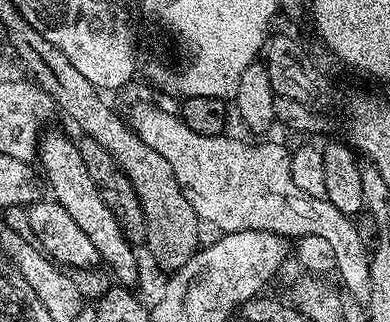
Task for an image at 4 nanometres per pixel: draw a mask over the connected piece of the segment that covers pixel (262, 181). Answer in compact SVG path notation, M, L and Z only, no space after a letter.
M153 104L147 106L136 106L132 110L131 125L136 131L137 136L146 144L150 144L150 148L154 148L154 152L158 152L158 156L163 156L166 164L170 164L170 168L174 168L174 176L178 180L178 184L182 188L182 192L186 196L186 200L190 200L190 208L194 208L196 215L200 217L201 223L217 226L217 231L229 234L230 232L246 232L247 230L261 230L262 232L274 232L280 234L289 240L299 240L302 236L323 236L328 243L331 244L334 251L334 260L336 261L336 270L340 278L344 281L344 286L360 301L360 304L367 303L371 296L371 278L370 266L371 257L369 247L362 244L362 236L358 236L356 231L356 222L351 217L342 212L338 212L338 208L334 208L334 204L330 204L327 198L315 198L314 196L306 196L306 192L302 192L302 188L298 188L298 184L294 184L294 176L290 176L290 160L292 155L289 147L279 146L276 142L243 142L240 138L228 138L224 134L218 136L198 136L198 132L190 132L190 128L186 128L186 124L180 121L179 117L167 115Z

